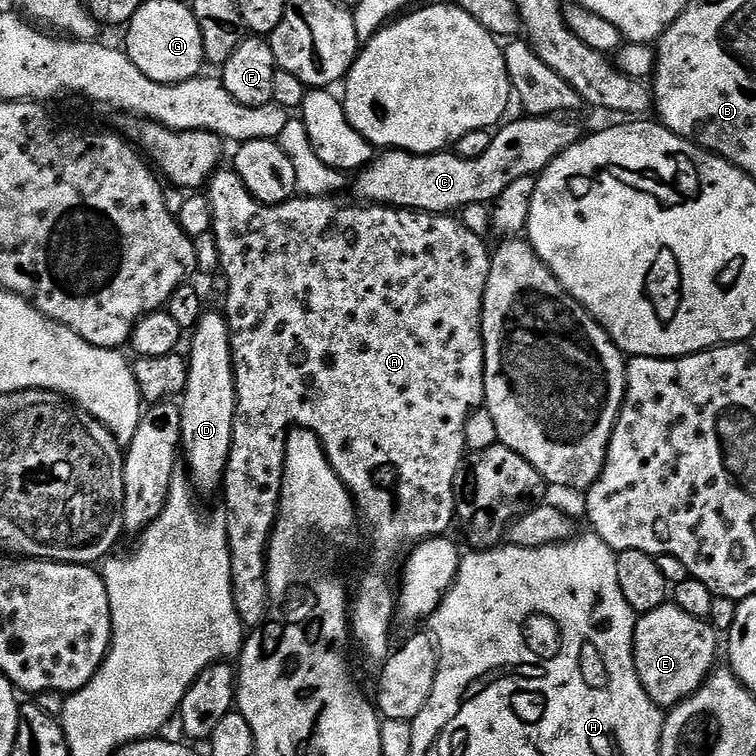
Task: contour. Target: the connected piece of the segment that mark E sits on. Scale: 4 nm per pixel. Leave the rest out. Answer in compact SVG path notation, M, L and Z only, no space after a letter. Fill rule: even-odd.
M672 602L663 604L658 610L645 612L637 619L632 653L638 670L638 678L646 690L646 694L650 694L652 701L661 710L675 708L677 704L681 704L683 700L688 700L693 696L707 682L718 664L716 637L718 637L718 632L708 620L694 618Z

